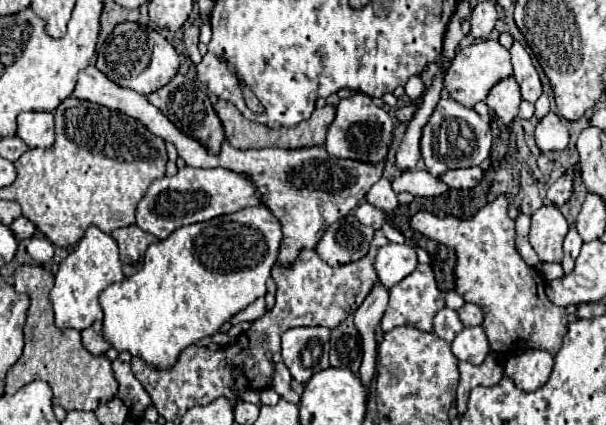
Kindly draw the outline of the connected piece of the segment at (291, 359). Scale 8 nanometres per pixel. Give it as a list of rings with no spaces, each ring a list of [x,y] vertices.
[[[323,326],[291,328],[281,336],[283,364],[289,368],[293,380],[297,380],[301,384],[307,384],[313,374],[329,368],[329,336],[331,336],[331,330],[323,328]]]

